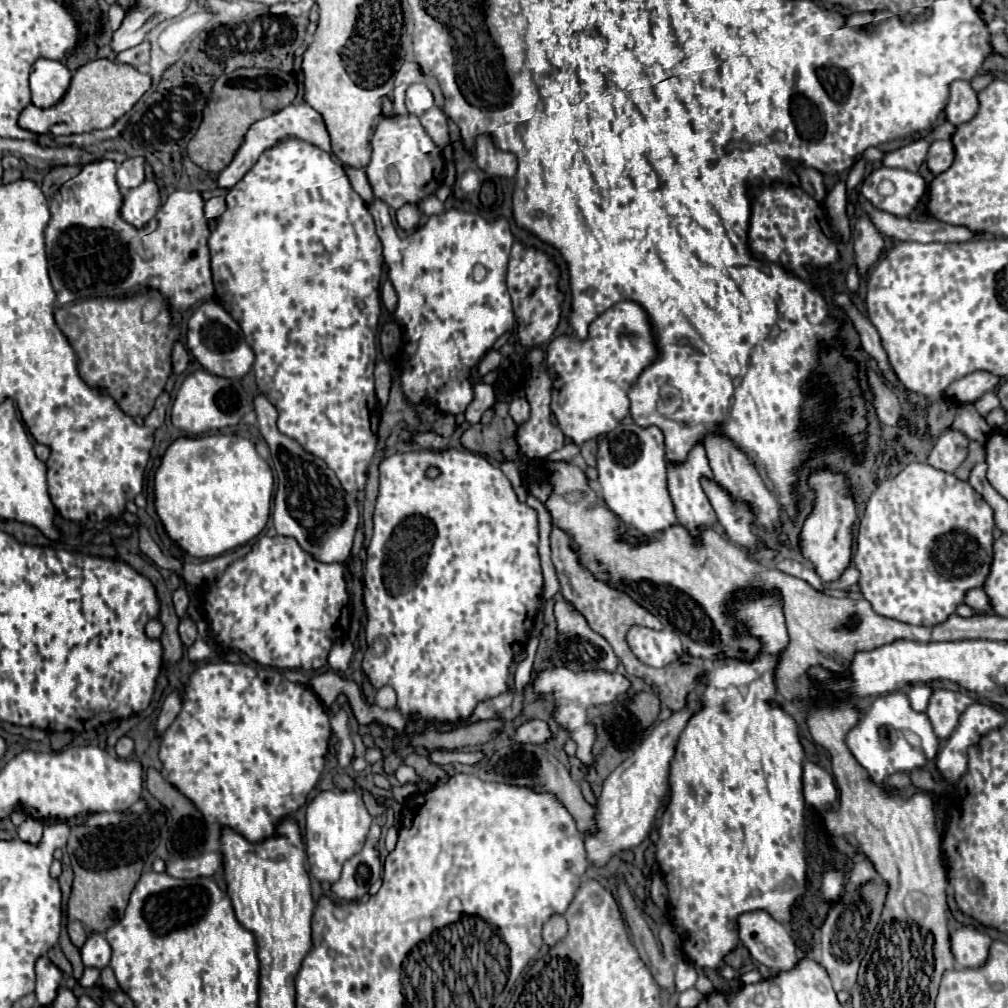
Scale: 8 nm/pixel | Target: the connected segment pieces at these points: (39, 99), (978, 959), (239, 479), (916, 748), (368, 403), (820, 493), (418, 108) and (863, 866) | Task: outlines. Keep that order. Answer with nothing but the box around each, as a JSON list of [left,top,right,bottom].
[[30,58,70,108],[950,926,992,968],[154,434,274,558],[846,692,940,784],[208,136,382,492],[802,470,856,580],[406,82,434,116],[846,854,876,888]]

